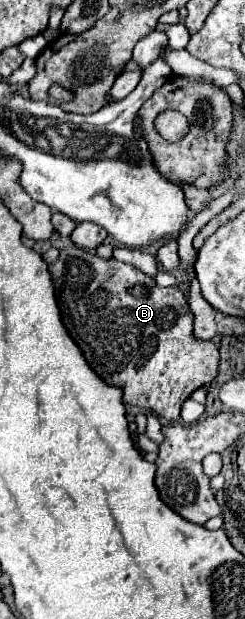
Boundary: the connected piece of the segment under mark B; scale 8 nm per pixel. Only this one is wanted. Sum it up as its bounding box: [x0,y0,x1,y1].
[48,247,218,423]

